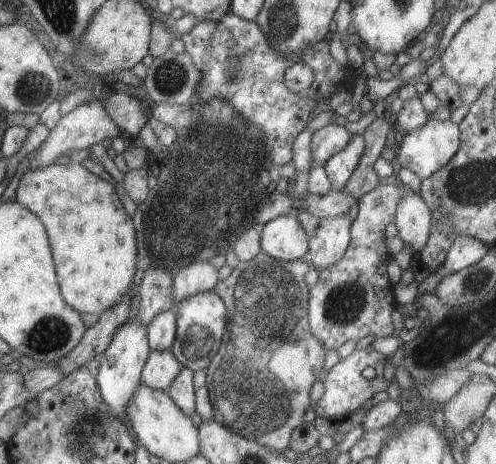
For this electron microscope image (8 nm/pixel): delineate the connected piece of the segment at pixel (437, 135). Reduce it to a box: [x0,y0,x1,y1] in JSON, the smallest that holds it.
[394,119,461,181]

